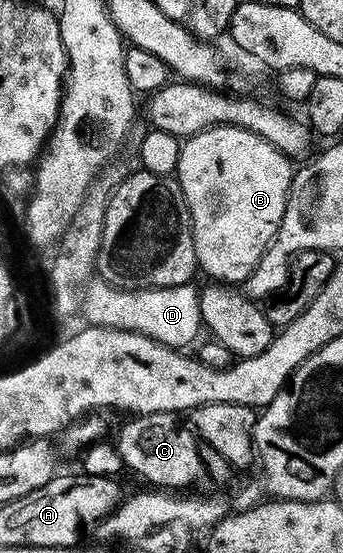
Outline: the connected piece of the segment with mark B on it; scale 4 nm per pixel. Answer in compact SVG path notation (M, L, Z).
M209 126L206 130L200 130L197 134L193 134L190 138L184 139L181 142L181 151L179 152L175 177L181 186L181 191L185 197L185 204L189 207L189 220L193 223L195 256L197 257L197 265L202 275L205 273L209 280L217 284L241 284L244 283L247 276L251 276L251 272L259 264L263 252L273 243L275 232L283 220L283 212L287 208L287 200L289 199L289 185L292 184L295 173L294 163L291 164L289 162L292 161L282 154L280 150L275 149L267 140L263 140L258 134L238 126Z

